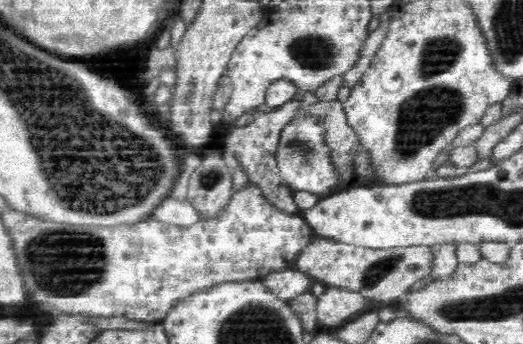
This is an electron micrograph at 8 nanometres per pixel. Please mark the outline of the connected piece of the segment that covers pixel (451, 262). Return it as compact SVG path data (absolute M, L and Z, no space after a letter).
M442 245L435 249L432 262L430 262L430 272L419 281L418 285L413 285L409 289L408 295L432 283L445 283L456 274L457 266L458 262L454 245Z

